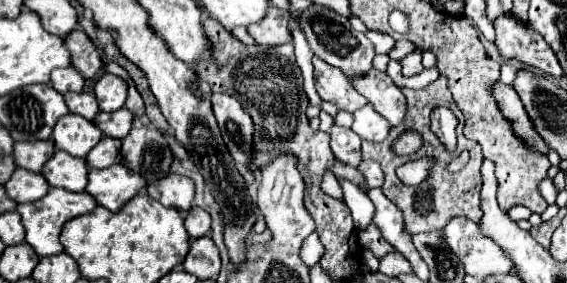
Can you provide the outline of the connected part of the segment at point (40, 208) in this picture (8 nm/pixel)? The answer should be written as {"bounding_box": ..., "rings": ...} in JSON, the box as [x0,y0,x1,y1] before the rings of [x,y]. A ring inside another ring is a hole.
{"bounding_box":[18,189,98,257],"rings":[[[50,189],[50,191],[48,191],[42,199],[38,199],[38,201],[20,203],[20,205],[18,205],[18,213],[22,215],[22,223],[24,223],[24,229],[26,229],[26,243],[30,243],[40,257],[48,257],[48,255],[62,253],[62,251],[64,251],[64,247],[62,247],[62,243],[60,243],[62,225],[64,225],[68,219],[74,219],[74,217],[78,217],[78,215],[84,215],[84,213],[94,211],[96,205],[98,205],[96,199],[92,199],[92,195],[88,195],[86,191],[82,191],[82,193],[72,193],[72,191],[66,191],[66,189]]]}

